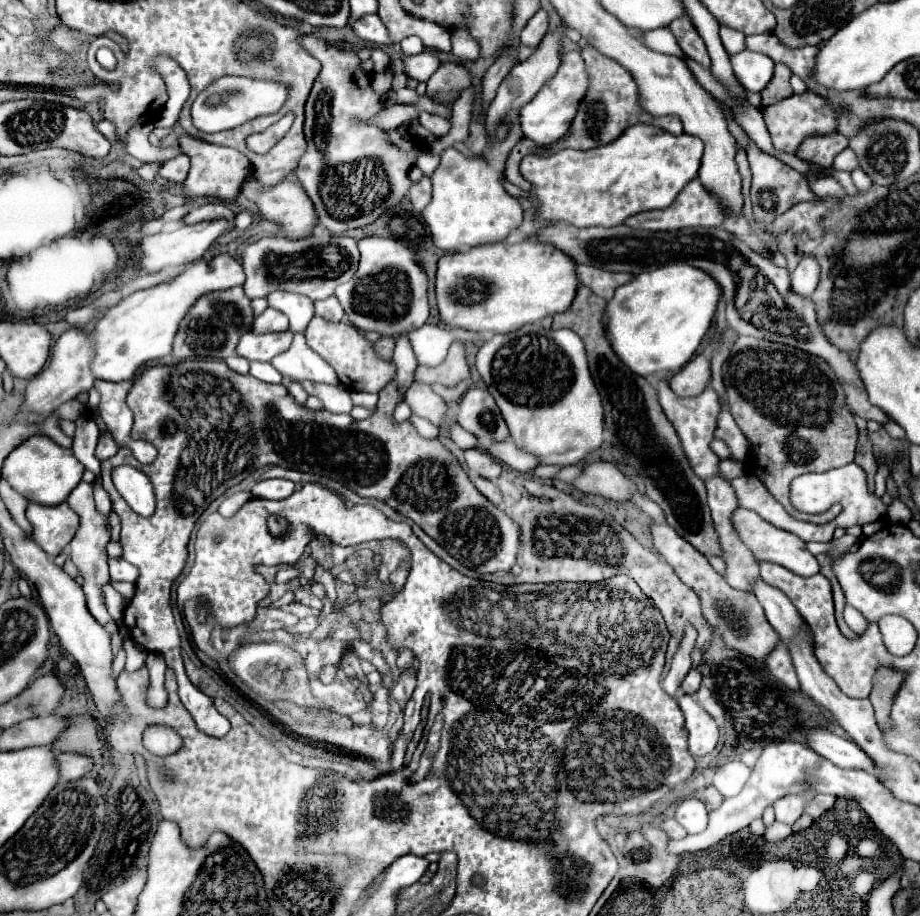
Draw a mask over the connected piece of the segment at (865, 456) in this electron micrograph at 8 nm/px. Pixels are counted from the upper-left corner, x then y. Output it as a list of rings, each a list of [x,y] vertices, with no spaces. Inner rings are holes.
[[[865,432],[859,434],[859,442],[857,442],[857,454],[855,454],[855,462],[867,472],[867,482],[869,482],[869,488],[873,490],[873,476],[877,472],[877,460],[873,456],[873,444],[869,440],[869,436]]]

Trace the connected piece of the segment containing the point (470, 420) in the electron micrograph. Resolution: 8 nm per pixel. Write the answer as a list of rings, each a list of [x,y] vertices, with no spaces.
[[[469,388],[459,400],[457,422],[461,428],[479,440],[507,440],[507,424],[493,400],[493,396],[479,388]]]

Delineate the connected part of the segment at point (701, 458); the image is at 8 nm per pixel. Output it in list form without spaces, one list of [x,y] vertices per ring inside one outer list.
[[[659,378],[657,382],[657,392],[659,392],[659,402],[663,406],[663,412],[665,416],[669,418],[669,422],[675,426],[679,438],[681,438],[681,444],[683,444],[683,450],[691,462],[691,466],[695,464],[695,474],[701,478],[701,480],[709,480],[709,478],[723,478],[721,470],[719,470],[719,462],[721,458],[711,450],[711,442],[715,440],[715,428],[717,428],[717,418],[719,418],[719,412],[721,412],[721,404],[719,404],[719,398],[715,394],[715,390],[707,388],[705,392],[701,392],[699,396],[693,396],[693,398],[677,398],[671,388],[669,388],[669,382],[665,378]]]

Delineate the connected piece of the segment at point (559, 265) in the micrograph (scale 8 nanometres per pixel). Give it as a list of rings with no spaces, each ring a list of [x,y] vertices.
[[[525,238],[517,244],[493,242],[439,258],[437,306],[441,320],[451,326],[507,334],[567,310],[579,284],[577,262],[549,246],[549,242],[537,238]]]

